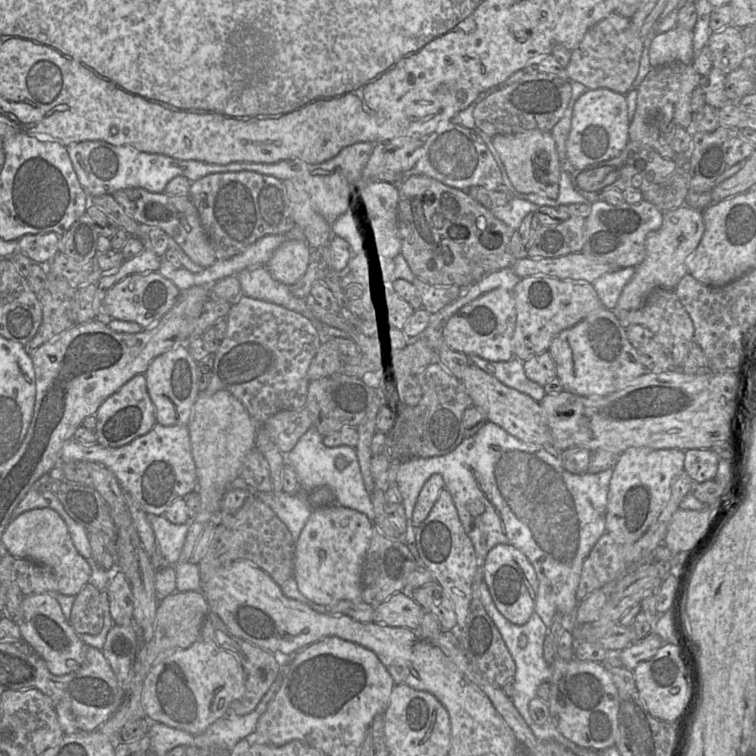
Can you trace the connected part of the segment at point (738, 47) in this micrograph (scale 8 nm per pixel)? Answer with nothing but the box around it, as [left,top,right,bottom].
[707,25,745,75]

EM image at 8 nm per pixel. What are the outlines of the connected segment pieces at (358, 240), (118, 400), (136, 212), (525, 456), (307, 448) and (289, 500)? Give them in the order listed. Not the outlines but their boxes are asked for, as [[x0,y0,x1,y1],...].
[[330,191,366,248],[94,374,157,448],[112,188,216,268],[395,421,613,628],[284,427,374,522],[229,477,313,543]]

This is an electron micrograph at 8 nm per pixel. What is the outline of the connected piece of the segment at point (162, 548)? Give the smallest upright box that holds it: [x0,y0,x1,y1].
[148,516,192,565]

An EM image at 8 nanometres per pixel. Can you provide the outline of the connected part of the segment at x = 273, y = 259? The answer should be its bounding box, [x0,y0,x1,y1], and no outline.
[265,239,309,286]

